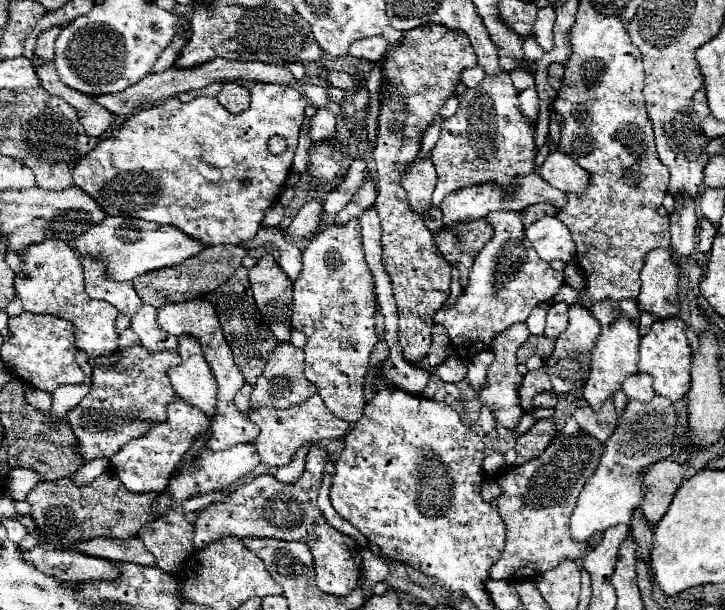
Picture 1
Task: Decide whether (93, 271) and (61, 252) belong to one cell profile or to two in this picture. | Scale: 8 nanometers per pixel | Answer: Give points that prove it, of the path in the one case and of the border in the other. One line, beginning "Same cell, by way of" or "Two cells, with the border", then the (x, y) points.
Two cells, with the border (77, 255), (83, 268), (86, 294), (93, 299), (105, 300), (111, 304), (111, 307), (116, 308), (119, 313)

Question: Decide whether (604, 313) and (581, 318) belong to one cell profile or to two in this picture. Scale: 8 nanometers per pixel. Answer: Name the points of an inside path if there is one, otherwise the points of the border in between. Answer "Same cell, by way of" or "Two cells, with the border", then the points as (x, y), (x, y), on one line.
Two cells, with the border (581, 391), (588, 381), (591, 353), (598, 341), (598, 336), (601, 334), (600, 323), (590, 314), (589, 309)

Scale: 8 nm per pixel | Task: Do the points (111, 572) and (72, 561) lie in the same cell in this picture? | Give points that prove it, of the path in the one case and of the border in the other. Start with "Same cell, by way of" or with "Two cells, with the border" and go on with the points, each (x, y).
Same cell, by way of (92, 564)

